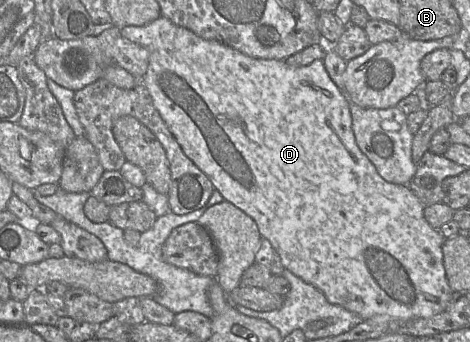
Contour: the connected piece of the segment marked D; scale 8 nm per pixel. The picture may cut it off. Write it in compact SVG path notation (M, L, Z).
M164 16L144 26L125 26L120 31L123 37L149 51L147 71L143 78L136 78L124 68L110 65L102 78L122 89L132 89L142 81L162 119L186 156L206 174L225 200L233 203L256 222L261 236L270 241L285 269L318 288L329 303L358 314L362 320L376 315L388 315L400 320L430 318L447 308L453 292L448 285L443 263L442 246L446 238L425 220L423 213L425 206L410 188L407 185L385 181L359 149L352 129L349 103L329 76L323 60L317 59L309 65L294 67L288 65L285 60L253 58L216 40L201 38Z

